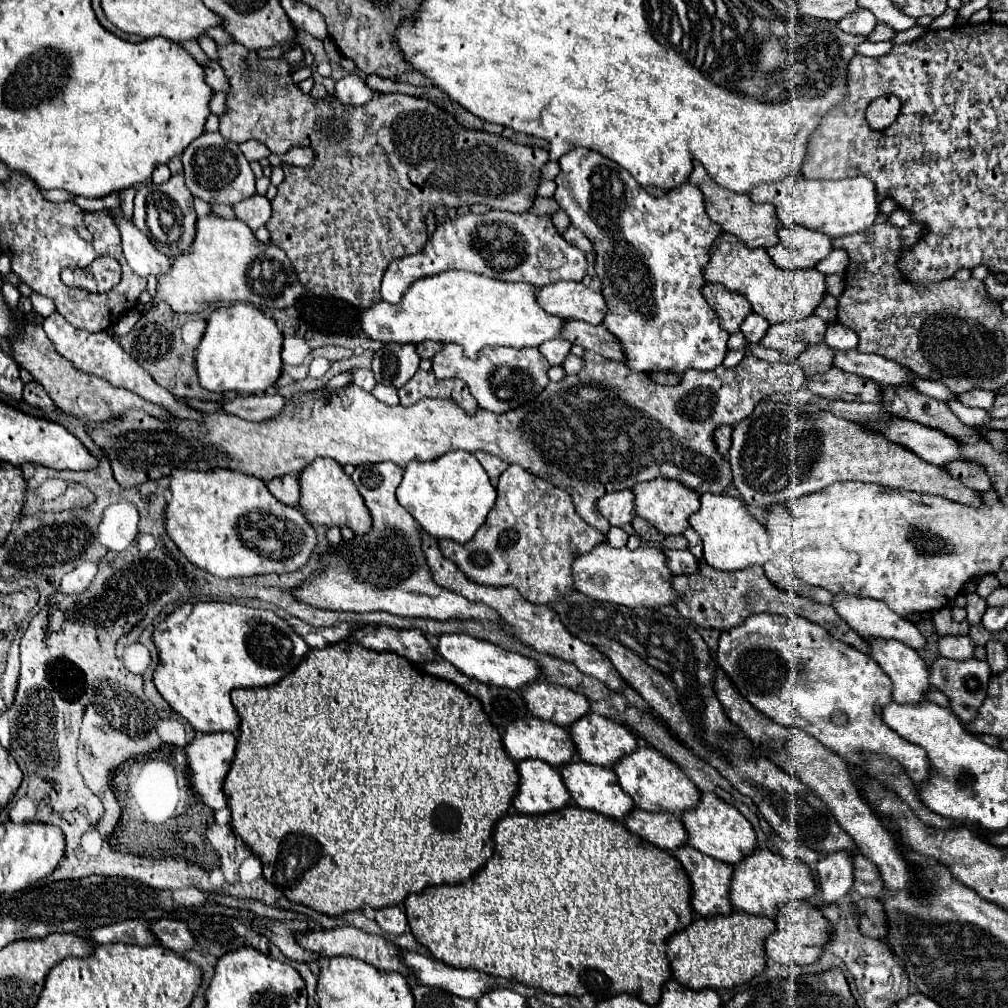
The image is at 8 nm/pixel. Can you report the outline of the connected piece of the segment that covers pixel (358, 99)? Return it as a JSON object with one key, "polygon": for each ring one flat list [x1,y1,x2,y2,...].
{"polygon":[[348,75,336,81,334,95,342,105,364,105,376,93,358,75]]}

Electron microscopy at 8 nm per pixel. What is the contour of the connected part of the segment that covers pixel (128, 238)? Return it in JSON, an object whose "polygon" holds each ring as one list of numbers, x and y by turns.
{"polygon":[[114,209,110,215,120,229,124,257,138,275,148,277,160,275,160,271,168,271,168,257,156,251,152,241,130,219,126,219,122,209]]}

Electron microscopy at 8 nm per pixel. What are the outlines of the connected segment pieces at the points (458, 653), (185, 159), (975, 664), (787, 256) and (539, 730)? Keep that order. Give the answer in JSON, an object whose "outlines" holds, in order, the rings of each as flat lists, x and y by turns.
{"outlines":[[[466,633,440,635,438,643,436,643,436,651,442,659,452,663,460,673,464,673,472,679,478,679,482,683,492,683,492,685,508,687,508,689,520,689,540,677,540,669,538,669,536,661,532,661,520,653,514,653,514,651,504,651,502,647,498,647,490,641,482,641,482,639,476,639]],[[204,133,198,139,194,139,182,153,182,163,184,163,186,187,194,197,200,197,208,203,234,205,240,199,246,199,252,193,256,193,254,187,256,177,244,153,238,149,236,143,226,141,220,133]],[[938,657,930,665,928,681,930,681,932,687,942,691,950,699,950,707,960,717,960,721,970,723,976,717,978,707,986,699,986,689,988,689,988,681,990,681,990,665,986,661,978,661,978,659,952,661,952,659,946,659,946,657]],[[800,225,782,227,778,231,778,239,780,241,776,245,768,247,766,251,772,257,772,261,782,269,810,269,810,267,816,267,816,263,822,261,824,257,828,257,830,251,832,251,828,235,822,235,818,231,808,231,806,227,800,227]],[[528,715,524,719,516,719,514,723,508,723,502,733,502,745,514,761,540,759,540,761,546,761,554,767,562,767,564,763,570,763,576,755,574,743,564,727,558,727,552,721,544,721,544,719,538,719,532,715]]]}

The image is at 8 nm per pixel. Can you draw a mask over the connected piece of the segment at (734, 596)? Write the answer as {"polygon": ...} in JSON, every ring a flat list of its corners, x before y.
{"polygon":[[704,559,698,561,698,569,690,575,674,575,672,579,672,587,678,591,680,599,676,601,676,609,680,611,682,617,690,619,694,625,698,627,710,627,710,629,730,629,734,625,744,623,744,619,748,615,754,613,774,613,774,615,786,615,786,617,804,617,810,619,812,623,818,623,820,627,828,629,832,633,832,637,856,647,858,651,868,651,866,641,852,631,838,615,836,611,832,611,832,605,824,605,824,603,816,603,808,597,784,591,774,587,766,575,764,569,758,565,752,565,748,569,740,569,740,571,716,571,712,567,708,567,708,563,704,563]]}

